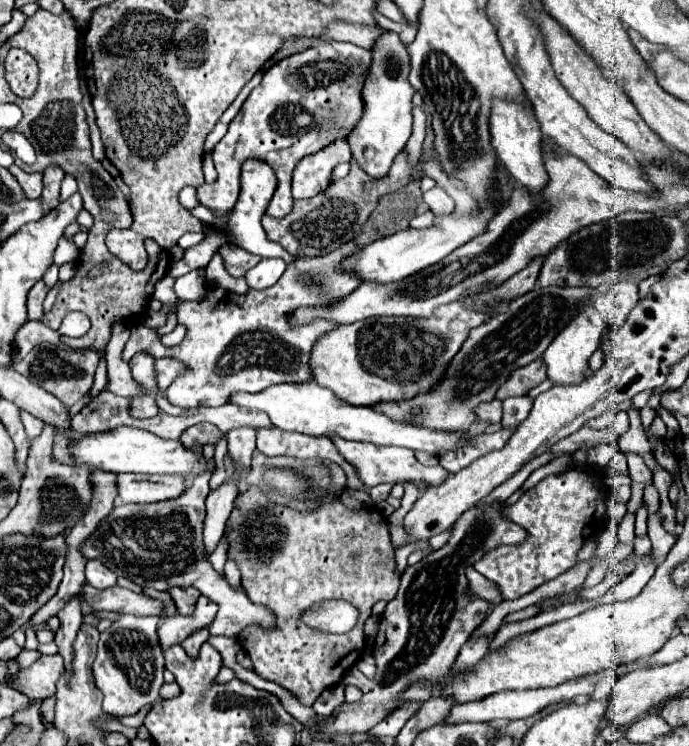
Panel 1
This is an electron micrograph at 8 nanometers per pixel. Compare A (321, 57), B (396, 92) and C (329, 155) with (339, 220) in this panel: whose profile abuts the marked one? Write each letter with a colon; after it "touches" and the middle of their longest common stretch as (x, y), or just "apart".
A: touches (284, 216)
B: touches (371, 176)
C: touches (315, 195)

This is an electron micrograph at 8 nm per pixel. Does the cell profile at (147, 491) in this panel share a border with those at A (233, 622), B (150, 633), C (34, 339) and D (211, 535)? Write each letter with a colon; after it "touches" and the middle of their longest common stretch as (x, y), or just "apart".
A: touches (155, 502)
B: apart
C: apart
D: apart

